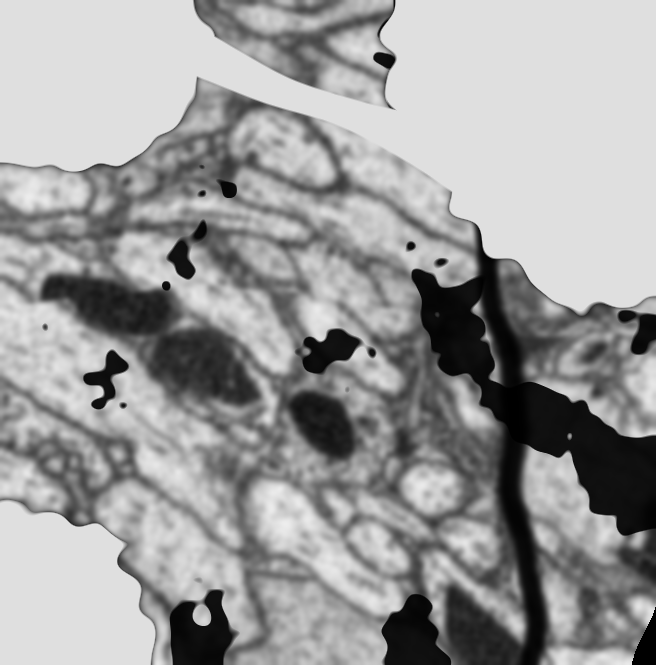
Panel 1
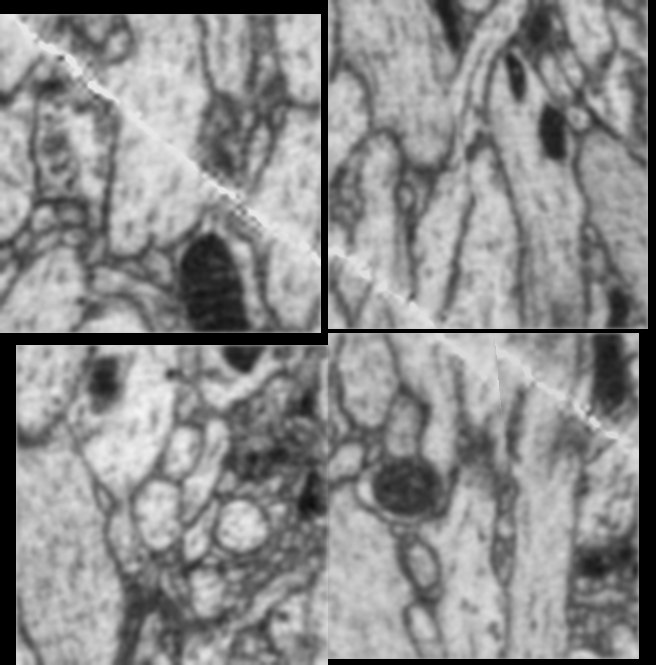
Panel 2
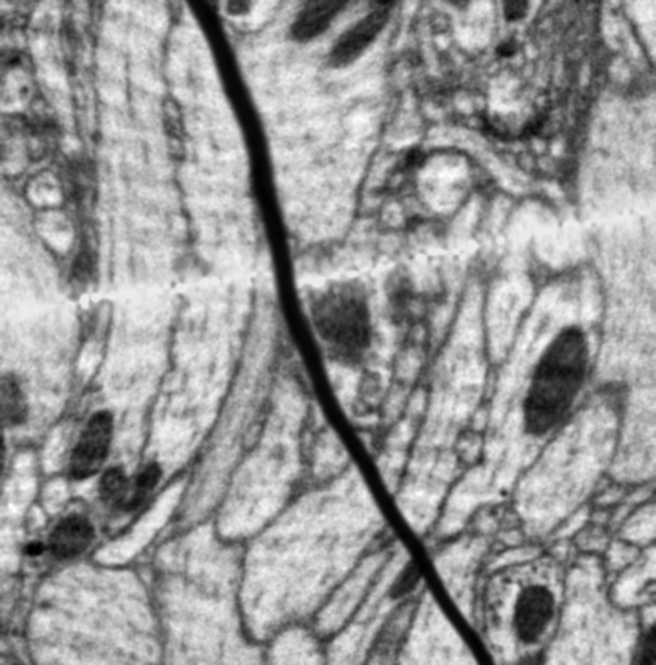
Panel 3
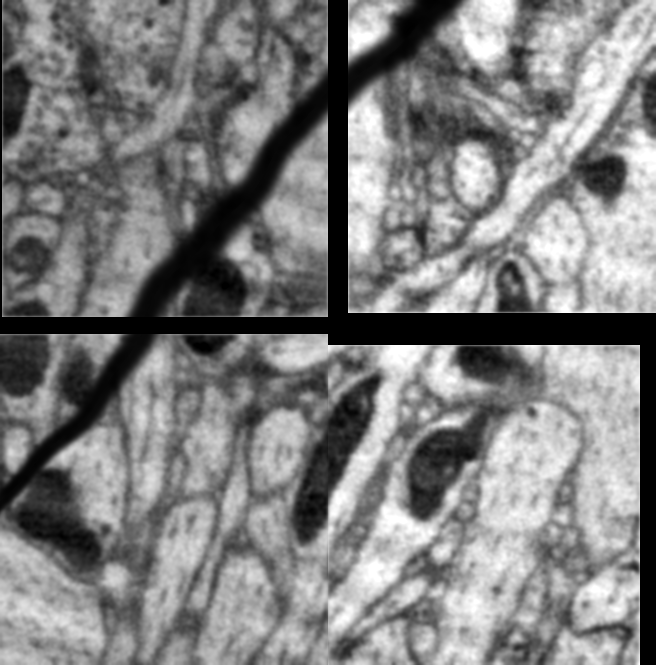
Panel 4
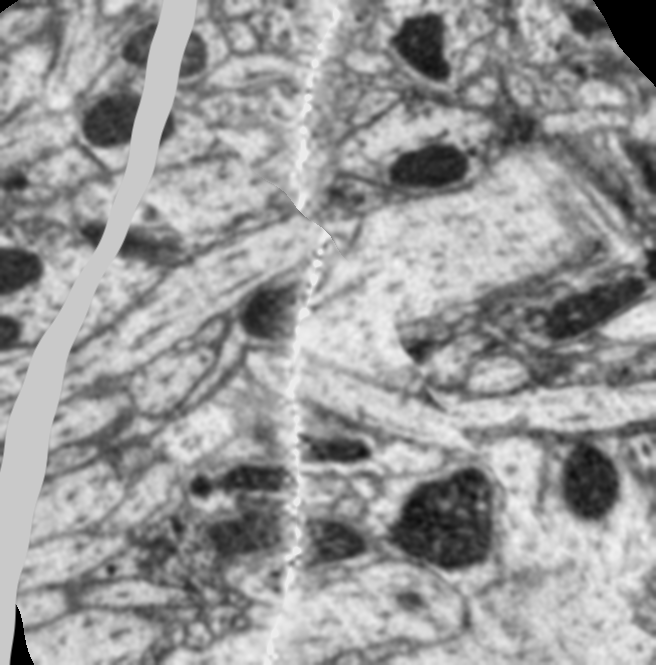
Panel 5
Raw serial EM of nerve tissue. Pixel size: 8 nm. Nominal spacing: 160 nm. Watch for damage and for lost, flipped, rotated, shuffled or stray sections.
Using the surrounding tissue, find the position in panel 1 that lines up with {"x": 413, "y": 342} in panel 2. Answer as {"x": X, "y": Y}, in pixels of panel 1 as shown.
{"x": 309, "y": 202}

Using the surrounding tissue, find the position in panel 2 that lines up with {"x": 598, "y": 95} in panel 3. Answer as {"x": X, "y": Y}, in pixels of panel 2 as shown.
{"x": 110, "y": 633}

